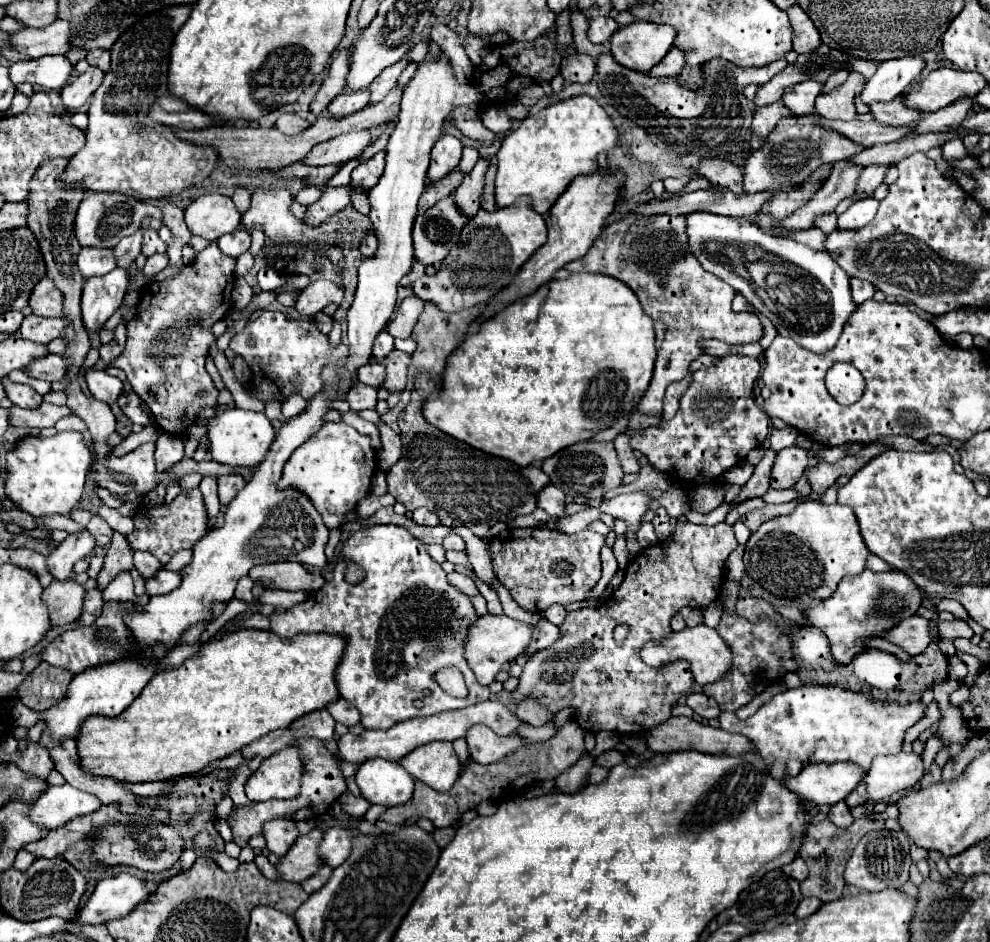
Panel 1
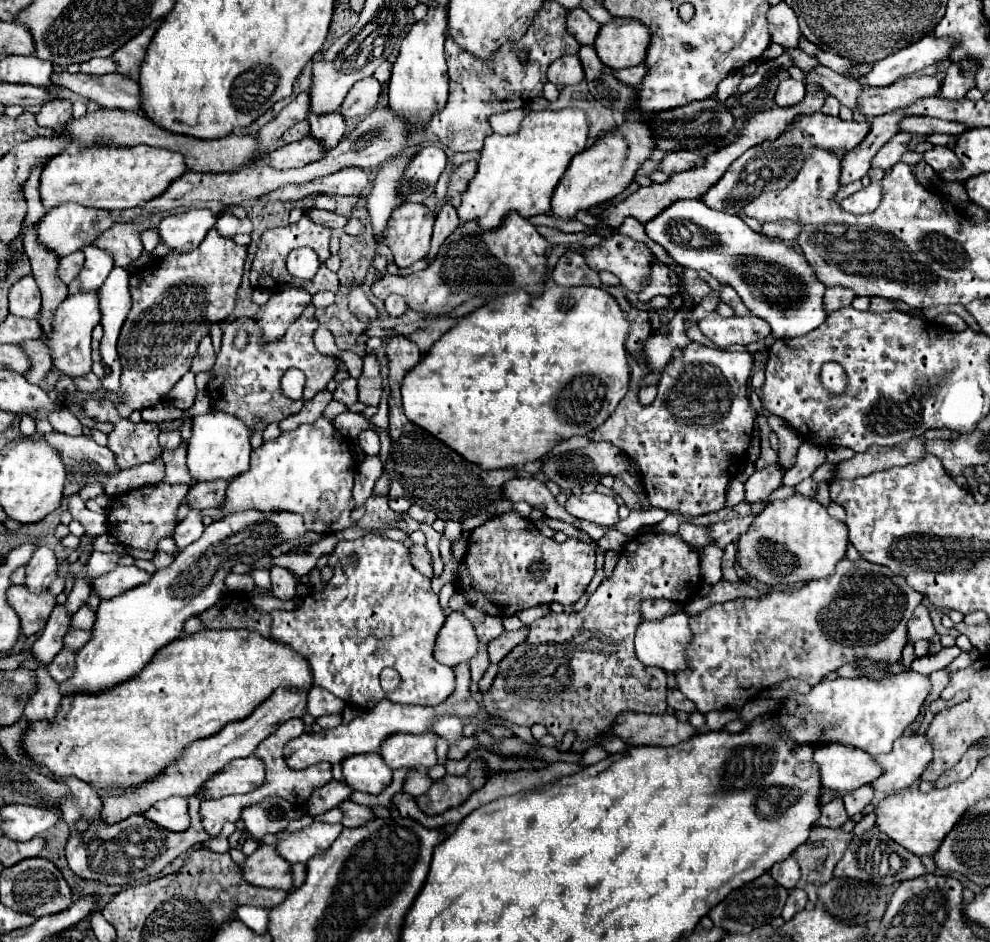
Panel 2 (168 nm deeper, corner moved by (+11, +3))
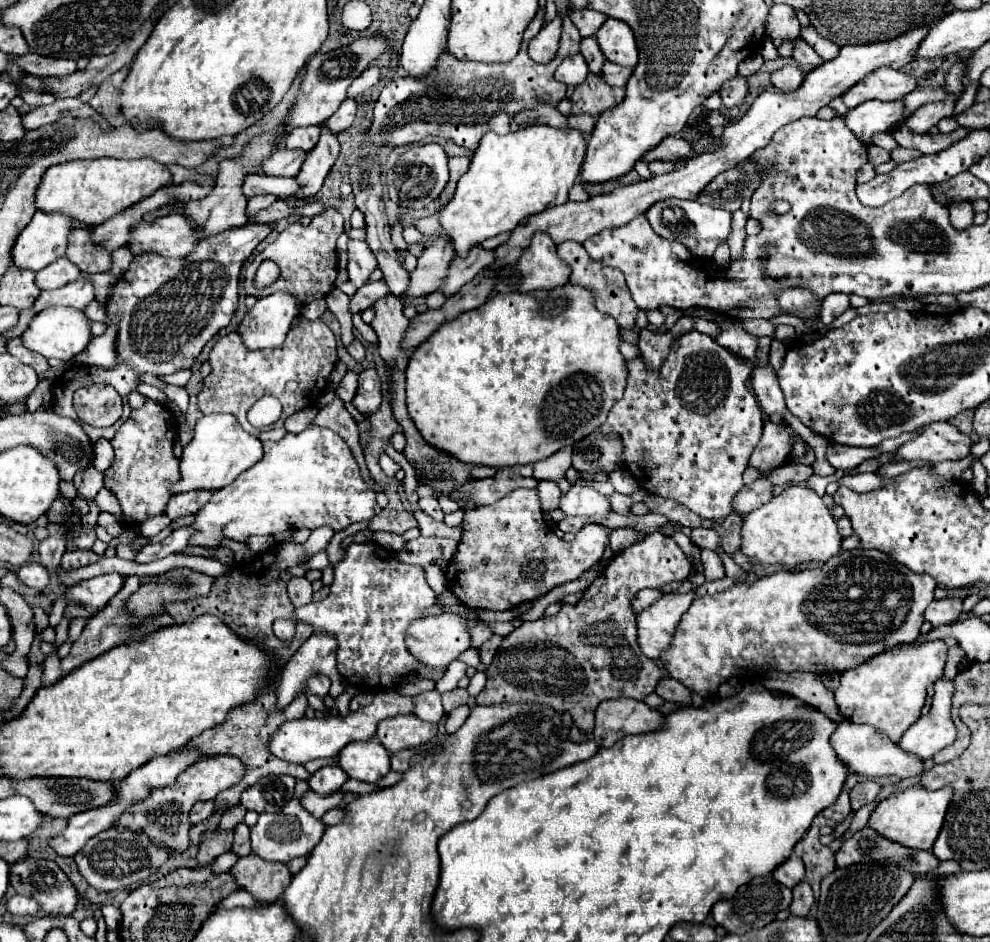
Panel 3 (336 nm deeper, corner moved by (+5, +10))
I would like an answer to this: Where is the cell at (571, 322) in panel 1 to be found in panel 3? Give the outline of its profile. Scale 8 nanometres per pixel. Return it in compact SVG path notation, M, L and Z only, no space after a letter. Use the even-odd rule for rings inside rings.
M565 284L555 290L539 290L539 292L511 292L511 294L493 294L483 306L477 310L463 312L459 318L443 324L427 342L419 344L413 350L409 366L407 366L407 410L415 426L419 428L421 436L439 450L449 450L455 458L469 464L479 466L493 466L493 468L507 468L517 464L533 464L537 460L545 460L563 446L569 446L591 432L599 430L605 422L611 406L623 398L623 390L627 386L627 362L619 352L621 334L619 324L609 314L603 314L595 308L595 294L583 286Z

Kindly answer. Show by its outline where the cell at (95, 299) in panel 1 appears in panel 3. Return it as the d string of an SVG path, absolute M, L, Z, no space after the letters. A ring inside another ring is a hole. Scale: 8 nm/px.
M49 306L43 312L39 312L27 332L21 336L23 344L33 350L43 354L45 358L59 358L59 360L73 360L77 354L81 354L87 344L91 342L91 328L89 328L89 318L85 310L79 308L67 308L67 306Z

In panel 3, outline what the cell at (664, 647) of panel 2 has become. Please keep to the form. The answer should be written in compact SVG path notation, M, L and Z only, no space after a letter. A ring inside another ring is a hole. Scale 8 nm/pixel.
M693 592L687 594L665 594L651 608L637 616L639 646L645 656L657 660L667 648L671 648L673 634L681 616L689 610Z

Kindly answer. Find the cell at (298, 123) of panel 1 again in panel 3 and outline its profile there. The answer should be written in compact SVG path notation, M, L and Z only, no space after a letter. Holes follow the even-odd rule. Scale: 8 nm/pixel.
M301 126L297 130L291 130L291 134L287 134L287 138L285 138L285 146L301 148L301 150L309 152L319 140L319 130L321 130L321 126Z

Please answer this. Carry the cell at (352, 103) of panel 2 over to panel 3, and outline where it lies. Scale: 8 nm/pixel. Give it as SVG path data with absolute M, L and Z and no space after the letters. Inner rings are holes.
M347 98L347 100L339 106L339 110L337 110L325 124L327 124L327 128L329 128L331 132L335 130L335 134L339 134L341 130L347 130L347 128L353 124L355 112L357 112L357 100L355 100L355 98Z

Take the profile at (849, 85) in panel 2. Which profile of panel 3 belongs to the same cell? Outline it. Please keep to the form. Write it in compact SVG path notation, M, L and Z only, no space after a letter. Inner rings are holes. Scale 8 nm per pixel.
M797 42L797 46L795 46L795 50L793 50L793 58L797 60L797 64L799 66L803 66L803 68L817 68L817 66L821 66L823 64L823 58L807 44L807 42Z

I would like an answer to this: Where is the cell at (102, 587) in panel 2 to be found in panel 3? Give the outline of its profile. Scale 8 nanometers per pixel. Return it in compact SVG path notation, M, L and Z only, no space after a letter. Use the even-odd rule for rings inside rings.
M113 572L95 576L67 588L67 608L65 614L71 618L93 616L107 606L107 602L123 588L125 576Z

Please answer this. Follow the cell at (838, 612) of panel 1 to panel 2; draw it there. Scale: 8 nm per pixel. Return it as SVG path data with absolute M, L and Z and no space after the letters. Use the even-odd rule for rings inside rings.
M841 559L833 575L809 581L797 591L769 591L759 599L735 599L709 605L699 615L689 617L693 637L685 649L687 669L675 673L677 689L695 703L697 711L707 713L713 709L743 707L761 689L791 677L817 685L825 673L837 671L841 665L855 659L887 663L901 661L901 651L907 643L907 621L923 599L925 595L909 589L901 575L895 575L883 565L875 565L865 559Z

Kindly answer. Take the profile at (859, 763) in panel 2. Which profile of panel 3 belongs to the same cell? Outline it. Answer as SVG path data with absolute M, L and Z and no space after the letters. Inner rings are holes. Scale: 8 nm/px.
M839 722L837 730L831 734L831 746L839 760L849 768L853 774L861 774L863 778L879 778L879 776L897 776L909 778L923 772L923 762L911 754L905 754L895 742L891 742L885 734L877 732L871 726L861 726L853 722Z

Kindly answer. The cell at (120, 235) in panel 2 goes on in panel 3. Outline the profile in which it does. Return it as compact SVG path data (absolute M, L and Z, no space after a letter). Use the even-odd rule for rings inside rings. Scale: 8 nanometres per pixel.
M73 228L69 236L69 248L65 254L71 262L75 262L81 272L107 272L111 268L111 250L95 244L91 240L89 228Z

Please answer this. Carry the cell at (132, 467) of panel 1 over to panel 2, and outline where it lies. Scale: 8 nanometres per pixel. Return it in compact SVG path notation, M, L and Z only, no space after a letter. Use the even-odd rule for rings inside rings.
M33 433L29 435L31 439L47 439L47 445L53 447L63 465L65 465L65 471L67 471L67 481L65 481L65 497L71 495L71 493L77 493L81 487L89 485L89 483L103 483L105 477L113 475L113 473L119 473L117 469L117 463L115 463L115 457L113 453L107 449L107 447L101 447L97 445L91 437L85 437L85 435L79 435L79 437L69 437L69 435L63 435L63 433L47 433L47 435L41 435L41 433Z

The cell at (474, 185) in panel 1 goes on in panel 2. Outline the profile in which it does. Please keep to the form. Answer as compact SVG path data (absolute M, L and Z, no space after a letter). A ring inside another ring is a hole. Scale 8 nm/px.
M445 201L443 209L439 211L437 219L435 219L435 227L433 227L433 239L431 239L431 251L427 253L427 261L435 259L439 247L443 245L443 241L457 229L459 225L459 217L457 211L449 205L449 201Z

